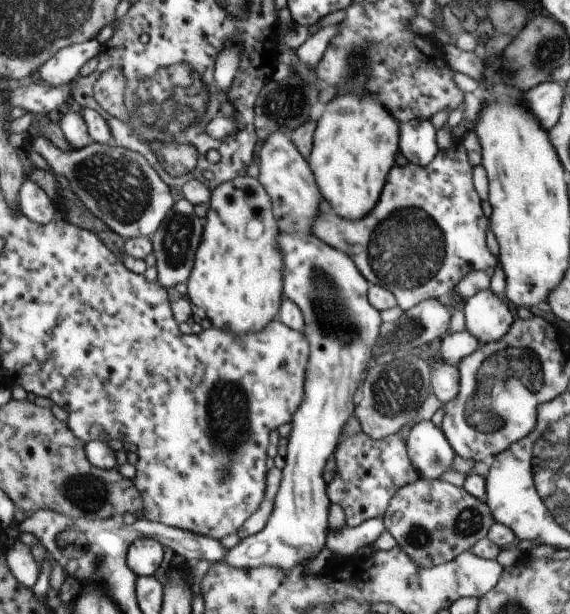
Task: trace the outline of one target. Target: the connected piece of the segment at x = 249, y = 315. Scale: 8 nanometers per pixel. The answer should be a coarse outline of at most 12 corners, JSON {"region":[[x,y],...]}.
{"region":[[258,178],[211,190],[186,298],[212,327],[260,331],[283,251]]}

